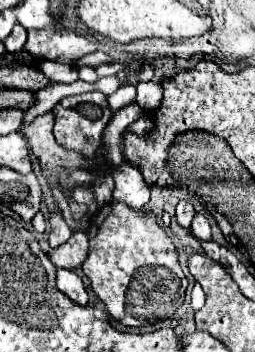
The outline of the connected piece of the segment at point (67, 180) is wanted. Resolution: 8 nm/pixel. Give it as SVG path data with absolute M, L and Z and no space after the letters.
M48 112L44 116L38 116L30 126L22 124L20 130L28 136L28 144L42 164L42 174L50 174L70 198L70 190L74 186L92 184L96 180L96 172L92 172L76 152L68 152L54 140L52 126L54 116Z

